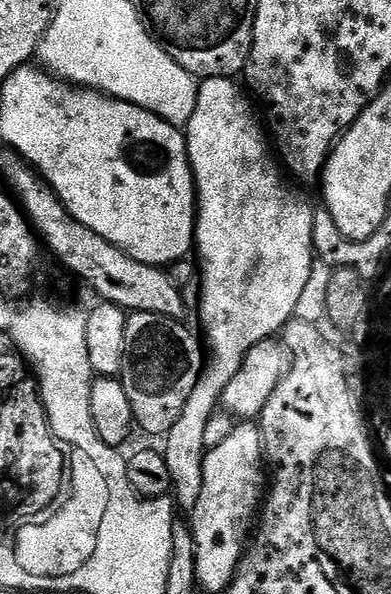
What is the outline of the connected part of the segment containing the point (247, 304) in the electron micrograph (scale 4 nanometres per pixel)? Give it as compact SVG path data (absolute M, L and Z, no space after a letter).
M230 78L202 79L199 82L197 108L193 108L193 116L185 127L187 159L191 162L197 191L194 249L197 254L199 250L198 261L201 263L201 293L197 311L203 321L203 330L207 333L205 346L209 353L193 392L189 392L189 400L185 400L185 408L181 408L181 416L177 416L177 424L169 428L164 441L167 443L161 446L165 464L169 464L173 501L184 512L194 510L197 500L201 498L203 460L207 450L203 442L206 422L220 409L223 390L229 388L229 380L237 376L249 348L261 340L276 337L295 318L297 299L301 297L313 265L315 206L301 191L290 186L292 183L281 173L280 163L273 154L271 159L267 151L269 138L265 130L263 135L255 119L252 99L237 83Z

